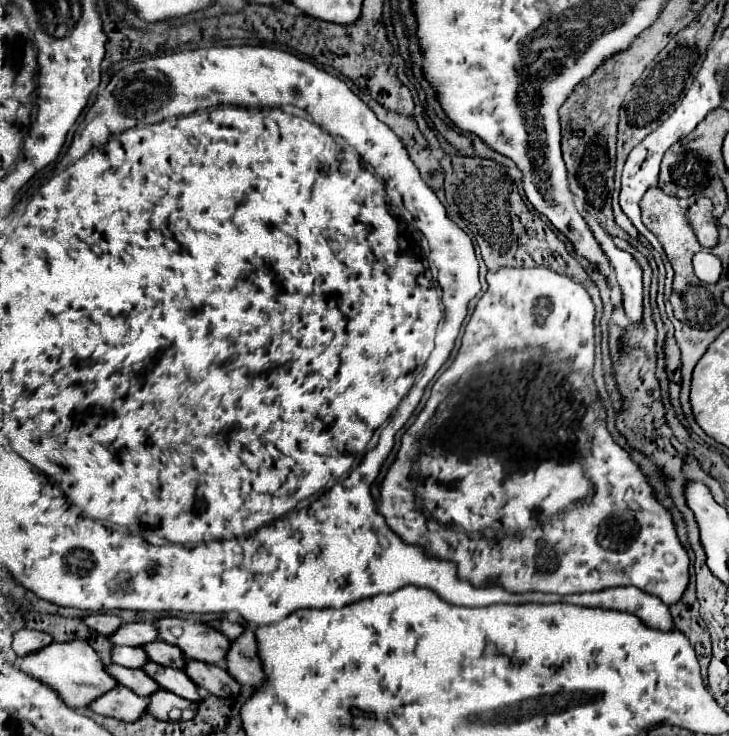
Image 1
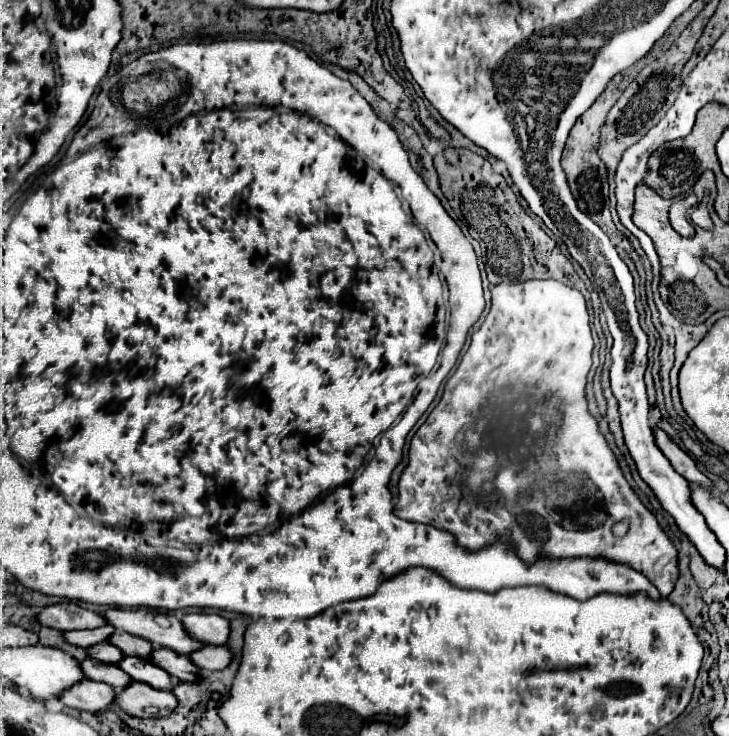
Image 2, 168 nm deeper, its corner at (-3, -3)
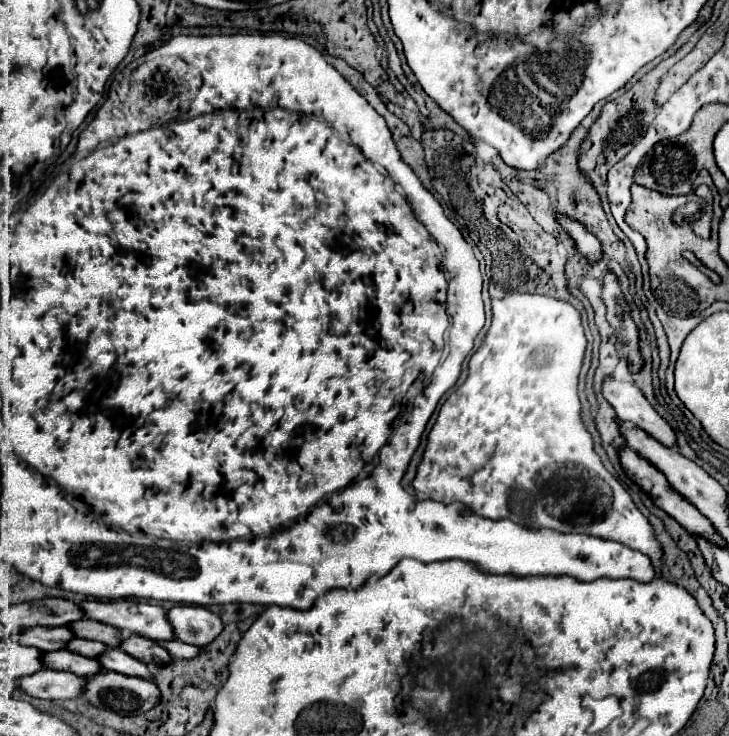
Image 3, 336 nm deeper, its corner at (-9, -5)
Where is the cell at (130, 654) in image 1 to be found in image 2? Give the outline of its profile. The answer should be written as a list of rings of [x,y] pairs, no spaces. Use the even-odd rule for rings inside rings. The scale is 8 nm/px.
[[[100,643],[100,645],[94,645],[94,647],[90,647],[90,655],[94,657],[94,659],[98,659],[98,661],[102,661],[102,663],[118,663],[118,661],[122,661],[122,651],[118,649],[118,647],[114,647],[114,645],[110,645],[110,643]]]

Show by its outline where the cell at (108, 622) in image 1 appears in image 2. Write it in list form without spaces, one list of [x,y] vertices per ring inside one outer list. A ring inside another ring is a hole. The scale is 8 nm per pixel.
[[[60,603],[44,607],[38,615],[38,621],[46,627],[60,629],[60,631],[78,631],[78,629],[96,629],[106,625],[104,617],[78,607],[76,603]]]

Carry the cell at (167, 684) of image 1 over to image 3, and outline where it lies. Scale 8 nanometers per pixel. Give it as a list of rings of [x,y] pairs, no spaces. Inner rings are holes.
[[[106,647],[104,655],[100,655],[98,663],[102,669],[108,669],[108,671],[118,671],[122,675],[152,679],[152,673],[144,663],[140,663],[138,659],[132,659],[132,655],[124,653],[118,647]]]

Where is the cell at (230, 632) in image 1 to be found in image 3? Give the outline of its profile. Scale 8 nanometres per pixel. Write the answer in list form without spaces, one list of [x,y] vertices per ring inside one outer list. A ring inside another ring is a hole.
[[[176,605],[168,611],[168,621],[176,631],[176,639],[204,647],[224,629],[220,617],[206,607],[196,605]]]

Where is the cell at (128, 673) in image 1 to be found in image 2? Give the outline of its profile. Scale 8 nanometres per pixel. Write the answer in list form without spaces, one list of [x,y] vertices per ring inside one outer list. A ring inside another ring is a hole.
[[[86,659],[86,661],[82,661],[82,671],[84,671],[86,677],[90,677],[92,681],[108,683],[114,691],[124,689],[126,683],[132,681],[132,679],[126,677],[126,673],[122,673],[122,669],[118,669],[116,665],[100,663],[100,661],[94,661],[94,659]]]

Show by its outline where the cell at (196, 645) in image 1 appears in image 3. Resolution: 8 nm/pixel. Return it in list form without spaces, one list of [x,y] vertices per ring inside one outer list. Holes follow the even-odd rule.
[[[118,599],[118,601],[82,601],[80,609],[84,611],[84,615],[88,619],[100,621],[100,623],[108,623],[114,625],[116,629],[120,629],[124,635],[126,631],[130,635],[142,635],[148,639],[174,639],[172,627],[166,619],[166,611],[158,605],[150,605],[150,603],[134,603],[134,601],[126,601],[126,599]],[[134,605],[134,611],[130,611],[128,607]]]

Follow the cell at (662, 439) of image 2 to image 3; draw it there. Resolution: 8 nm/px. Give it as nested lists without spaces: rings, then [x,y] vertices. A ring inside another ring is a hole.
[[[608,375],[602,383],[602,395],[624,423],[638,425],[666,447],[676,447],[672,427],[652,409],[652,405],[632,381]]]

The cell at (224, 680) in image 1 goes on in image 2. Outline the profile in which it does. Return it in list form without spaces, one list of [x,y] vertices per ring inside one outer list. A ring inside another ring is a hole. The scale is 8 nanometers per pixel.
[[[156,649],[152,653],[152,663],[168,671],[172,677],[178,677],[180,681],[198,681],[200,677],[200,669],[190,661],[190,657],[178,655],[170,649]]]

